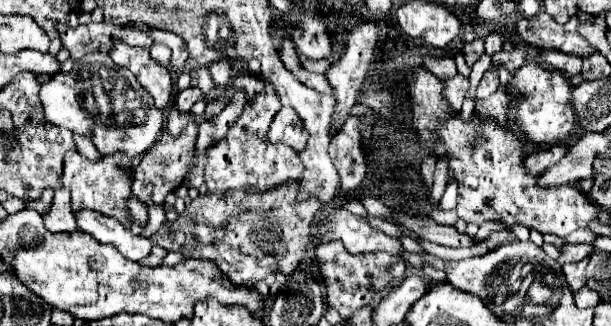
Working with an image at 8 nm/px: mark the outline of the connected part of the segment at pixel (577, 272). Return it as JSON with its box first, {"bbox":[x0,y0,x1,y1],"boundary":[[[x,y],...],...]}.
{"bbox":[562,258,588,292],"boundary":[[[588,258],[576,262],[576,264],[566,264],[562,270],[564,270],[564,276],[568,280],[568,286],[572,288],[572,292],[576,292],[578,288],[584,286],[584,280],[586,280],[586,264],[588,264]]]}

